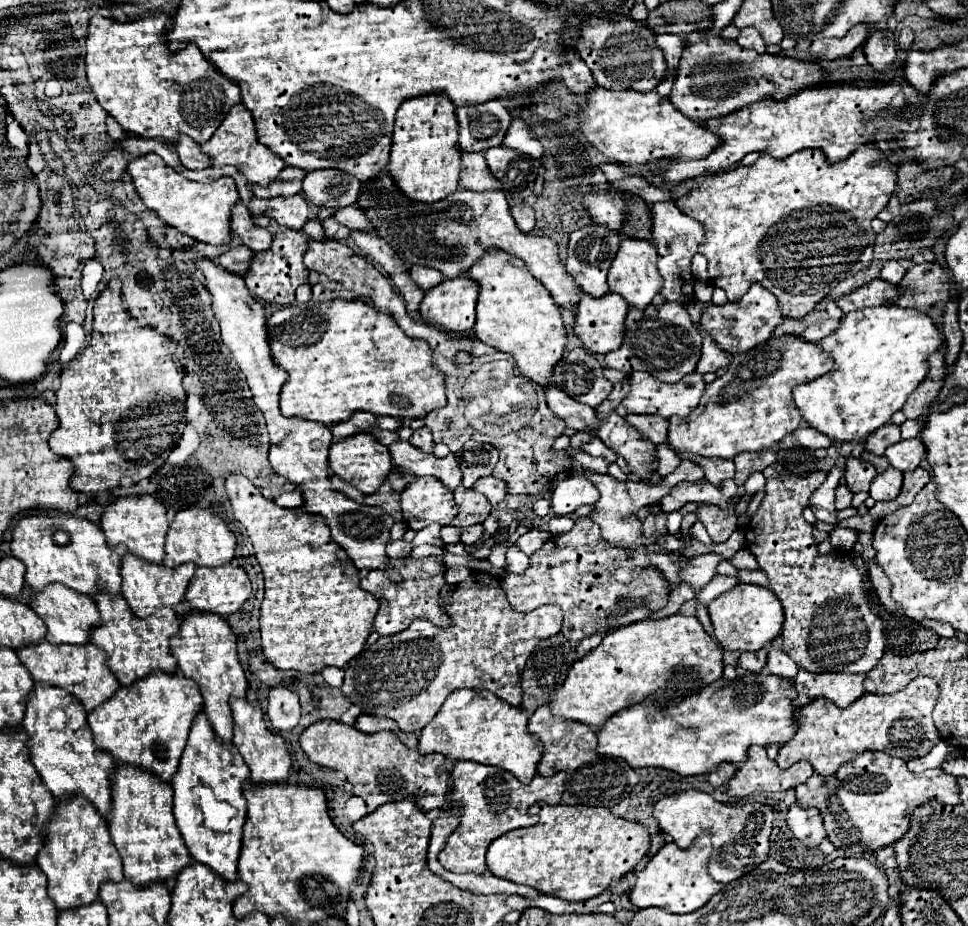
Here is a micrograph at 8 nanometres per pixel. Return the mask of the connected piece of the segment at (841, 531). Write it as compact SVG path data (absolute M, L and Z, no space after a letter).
M837 528L829 534L831 538L831 546L835 550L851 550L853 544L857 542L857 532L849 530L849 528Z

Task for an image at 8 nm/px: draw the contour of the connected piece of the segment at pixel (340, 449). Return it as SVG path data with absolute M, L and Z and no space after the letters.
M361 432L361 434L355 434L355 436L343 438L343 440L339 440L331 446L329 466L343 482L355 486L363 494L373 494L373 492L379 490L379 486L387 480L389 472L393 470L393 458L381 442L377 442L371 434Z

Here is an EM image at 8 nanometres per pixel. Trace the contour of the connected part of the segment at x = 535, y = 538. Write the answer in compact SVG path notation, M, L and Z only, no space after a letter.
M533 529L529 530L525 536L521 536L521 538L517 540L517 546L519 546L527 556L531 556L531 554L533 554L535 550L539 550L549 538L551 538L549 532Z

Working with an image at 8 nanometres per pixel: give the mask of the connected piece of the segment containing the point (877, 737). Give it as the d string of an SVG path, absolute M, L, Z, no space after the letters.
M925 676L915 678L907 688L893 696L865 694L847 708L837 708L833 702L817 698L797 712L795 720L799 730L791 742L781 746L777 764L779 768L789 768L801 760L807 760L813 764L817 774L833 776L843 764L851 762L857 754L867 750L881 750L903 758L905 762L921 758L941 742L941 736L931 718L935 704L937 700L933 700L933 678Z

